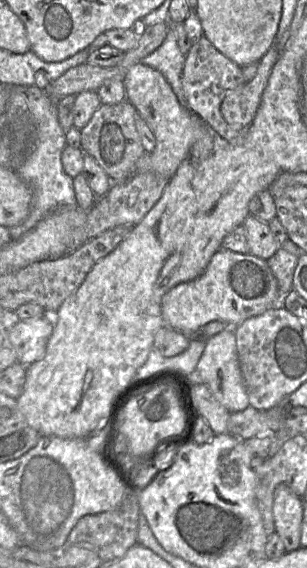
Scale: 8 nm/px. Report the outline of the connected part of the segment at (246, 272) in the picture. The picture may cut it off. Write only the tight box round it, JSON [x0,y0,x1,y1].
[161,248,282,333]

